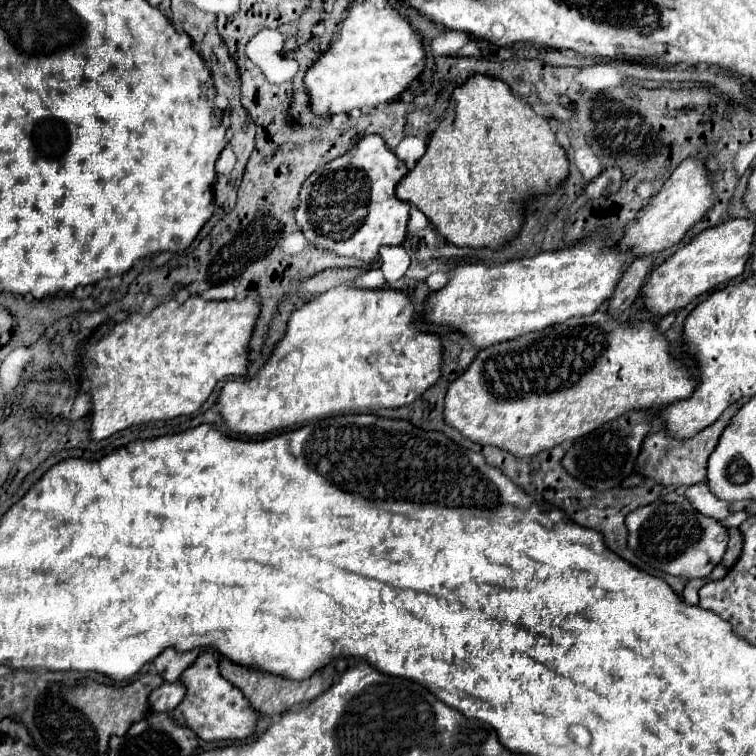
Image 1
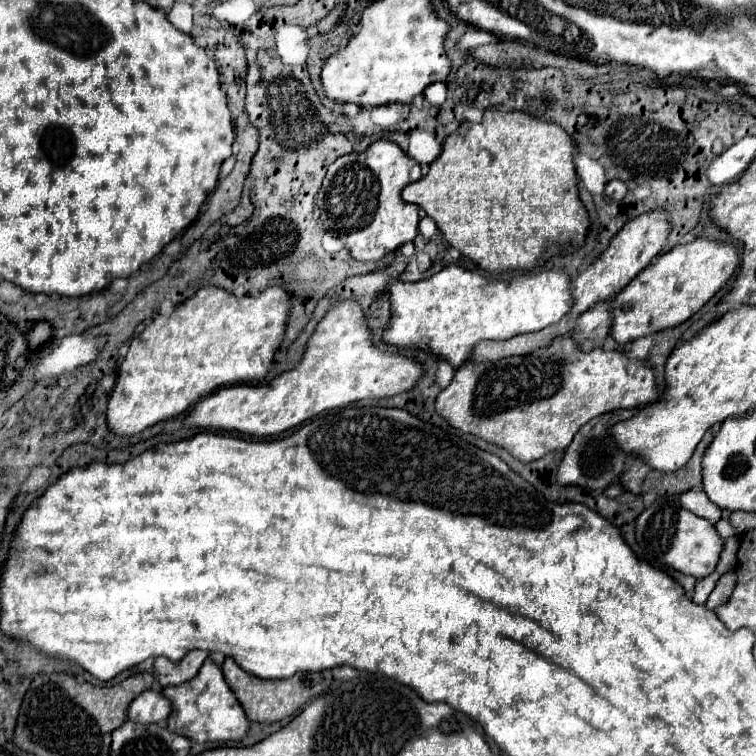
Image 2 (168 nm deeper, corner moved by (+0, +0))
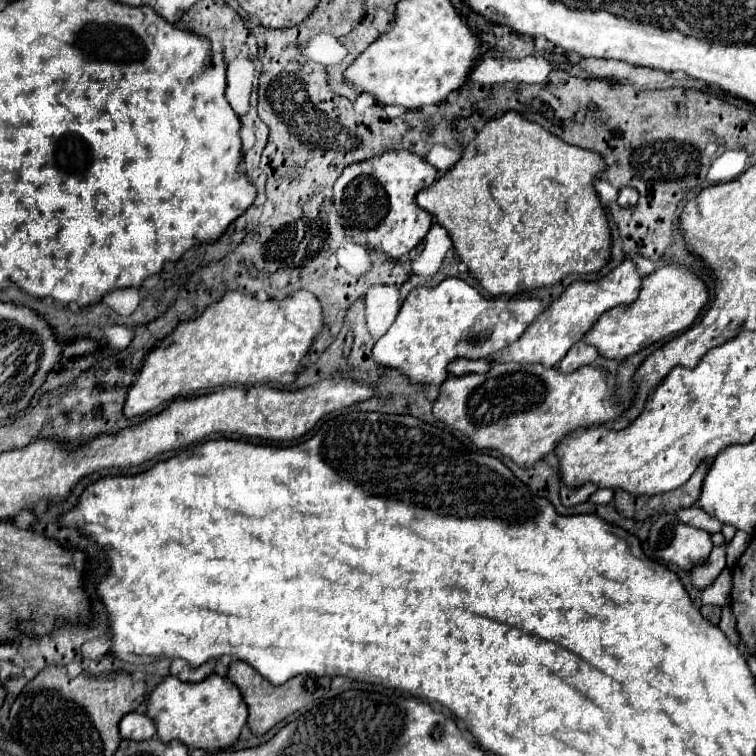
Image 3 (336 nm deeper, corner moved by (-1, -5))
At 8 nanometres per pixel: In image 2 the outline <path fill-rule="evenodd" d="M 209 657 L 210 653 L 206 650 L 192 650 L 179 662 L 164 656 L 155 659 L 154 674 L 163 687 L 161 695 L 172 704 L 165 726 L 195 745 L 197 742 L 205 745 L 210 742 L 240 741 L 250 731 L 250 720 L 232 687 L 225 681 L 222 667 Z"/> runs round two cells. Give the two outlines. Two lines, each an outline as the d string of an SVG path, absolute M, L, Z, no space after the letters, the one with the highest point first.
M192 650L179 662L173 662L170 658L160 656L154 661L155 677L162 687L189 682L197 677L201 666L209 657L210 653L207 653L206 650Z
M210 658L206 659L193 680L180 685L165 686L162 690L161 695L172 704L165 726L174 734L185 736L195 745L197 742L205 745L210 742L240 741L250 731L250 720L247 719L232 687L225 681L222 667Z

